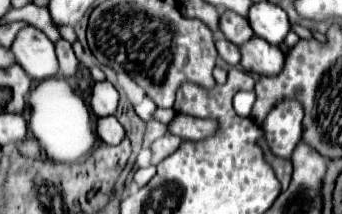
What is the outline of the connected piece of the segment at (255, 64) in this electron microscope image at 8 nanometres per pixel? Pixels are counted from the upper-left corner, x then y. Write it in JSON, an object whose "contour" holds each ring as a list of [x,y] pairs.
{"contour":[[[253,36],[243,46],[239,46],[241,60],[239,66],[247,72],[265,74],[265,76],[277,76],[283,70],[283,52],[279,46],[271,46],[269,42],[263,42],[263,38]]]}

